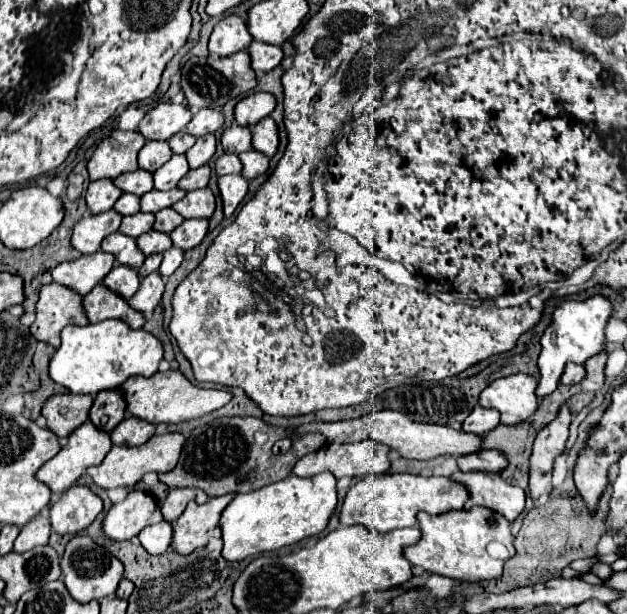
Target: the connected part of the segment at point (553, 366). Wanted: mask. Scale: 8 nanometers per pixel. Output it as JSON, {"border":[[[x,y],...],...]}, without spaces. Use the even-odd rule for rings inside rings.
{"border":[[[591,297],[585,303],[577,303],[577,301],[565,301],[561,303],[555,313],[553,313],[553,323],[551,327],[545,329],[543,337],[541,337],[541,355],[539,355],[539,385],[537,385],[537,397],[543,399],[547,395],[551,395],[557,385],[559,379],[563,375],[563,369],[569,361],[573,363],[585,363],[589,357],[597,355],[597,351],[603,351],[603,343],[605,343],[605,335],[603,329],[607,325],[611,317],[611,303],[605,297]]]}

